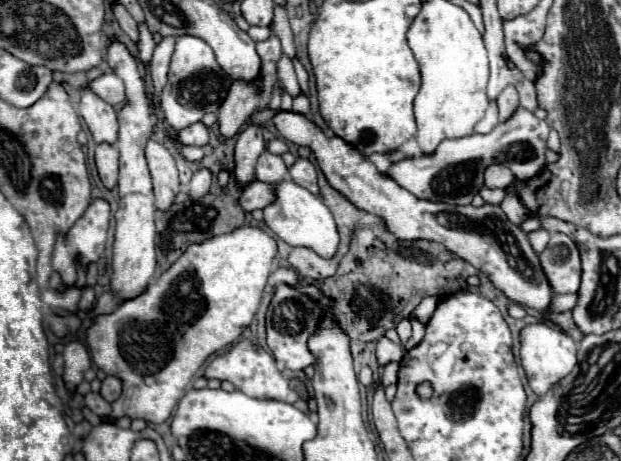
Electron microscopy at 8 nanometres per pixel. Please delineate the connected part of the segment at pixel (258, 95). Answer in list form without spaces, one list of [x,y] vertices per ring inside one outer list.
[[[271,35],[269,39],[257,43],[257,53],[261,57],[261,77],[257,81],[251,81],[251,83],[245,83],[245,81],[233,81],[225,101],[221,103],[219,107],[219,135],[223,139],[231,139],[235,133],[239,133],[239,129],[247,123],[247,119],[257,111],[257,109],[265,109],[270,103],[273,87],[277,85],[277,70],[276,65],[279,61],[279,57],[283,55],[281,53],[281,45],[279,45],[279,39],[275,35]]]

